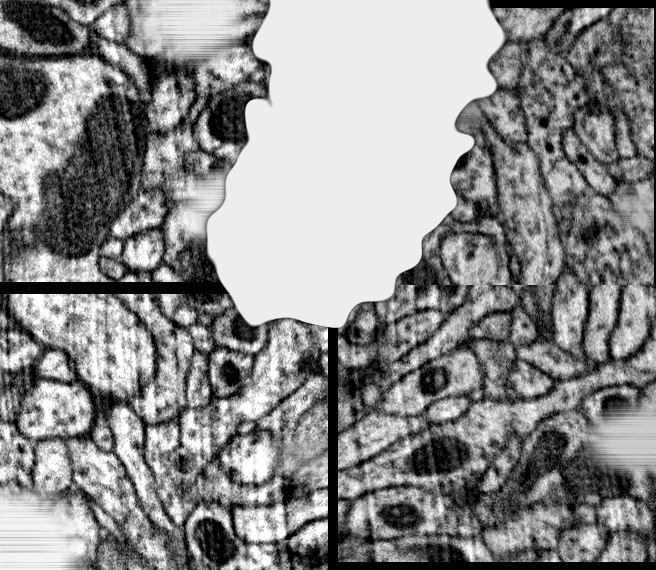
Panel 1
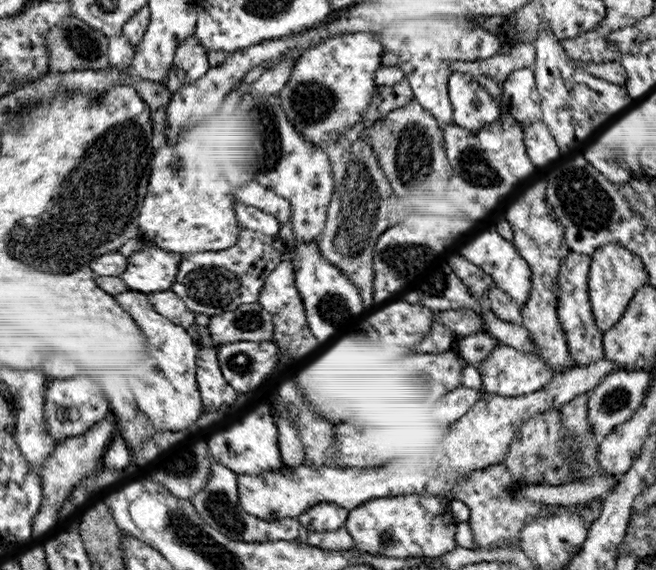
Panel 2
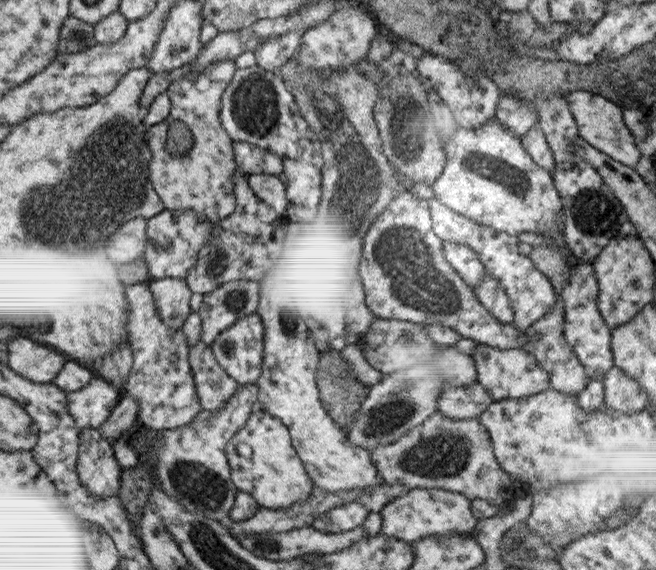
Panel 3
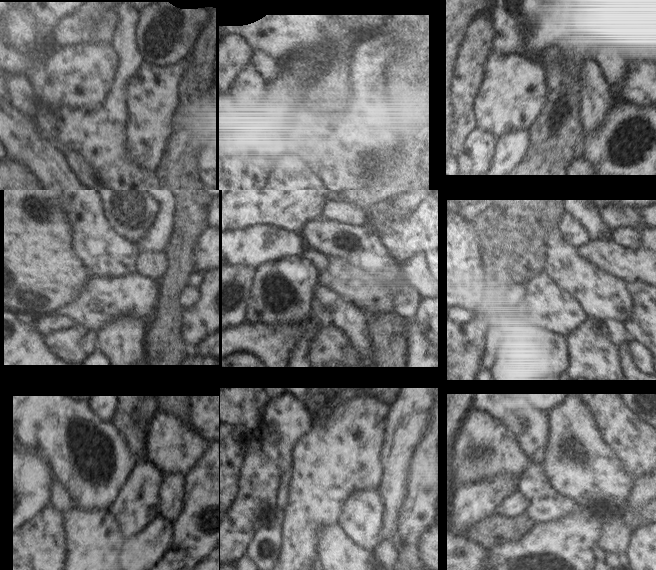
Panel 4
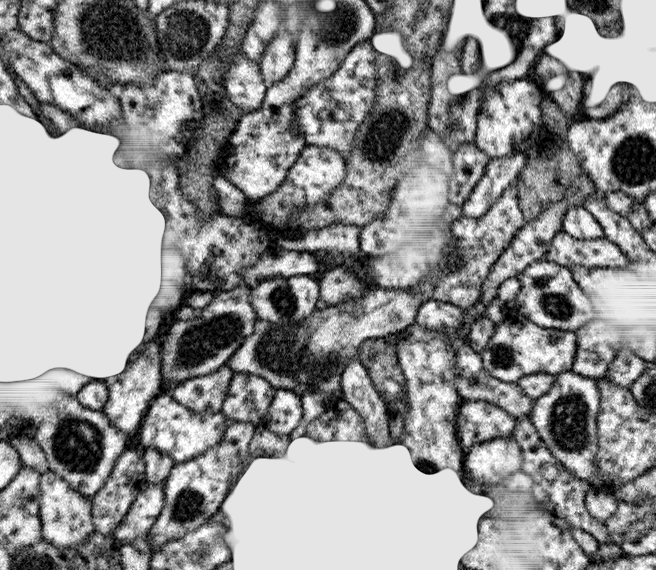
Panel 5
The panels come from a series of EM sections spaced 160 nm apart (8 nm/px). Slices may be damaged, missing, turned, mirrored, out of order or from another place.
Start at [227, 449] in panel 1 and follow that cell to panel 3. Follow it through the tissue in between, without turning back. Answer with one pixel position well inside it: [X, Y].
[266, 466]

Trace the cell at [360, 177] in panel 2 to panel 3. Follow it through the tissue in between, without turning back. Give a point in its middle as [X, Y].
[357, 182]

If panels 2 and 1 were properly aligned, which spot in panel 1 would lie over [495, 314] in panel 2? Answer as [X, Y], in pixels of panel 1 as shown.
[506, 322]

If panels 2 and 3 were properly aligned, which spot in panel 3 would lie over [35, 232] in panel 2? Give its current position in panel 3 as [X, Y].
[53, 205]

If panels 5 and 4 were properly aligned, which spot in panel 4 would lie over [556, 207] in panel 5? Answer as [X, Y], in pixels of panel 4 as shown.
[548, 211]

